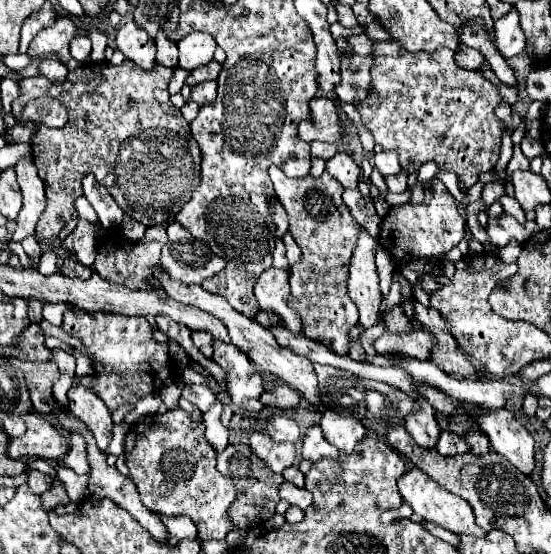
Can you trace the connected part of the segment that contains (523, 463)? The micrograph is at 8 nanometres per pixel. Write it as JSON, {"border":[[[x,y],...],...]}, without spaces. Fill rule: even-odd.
{"border":[[[505,407],[485,409],[485,415],[477,415],[477,425],[489,435],[491,449],[511,461],[521,473],[533,471],[533,437]]]}

